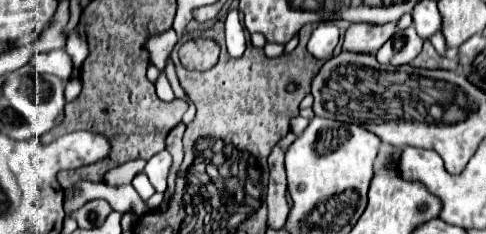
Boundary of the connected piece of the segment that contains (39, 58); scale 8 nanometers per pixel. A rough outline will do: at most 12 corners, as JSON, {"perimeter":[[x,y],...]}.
{"perimeter":[[62,49],[36,53],[32,65],[40,73],[52,73],[64,83],[72,73],[72,61]]}

